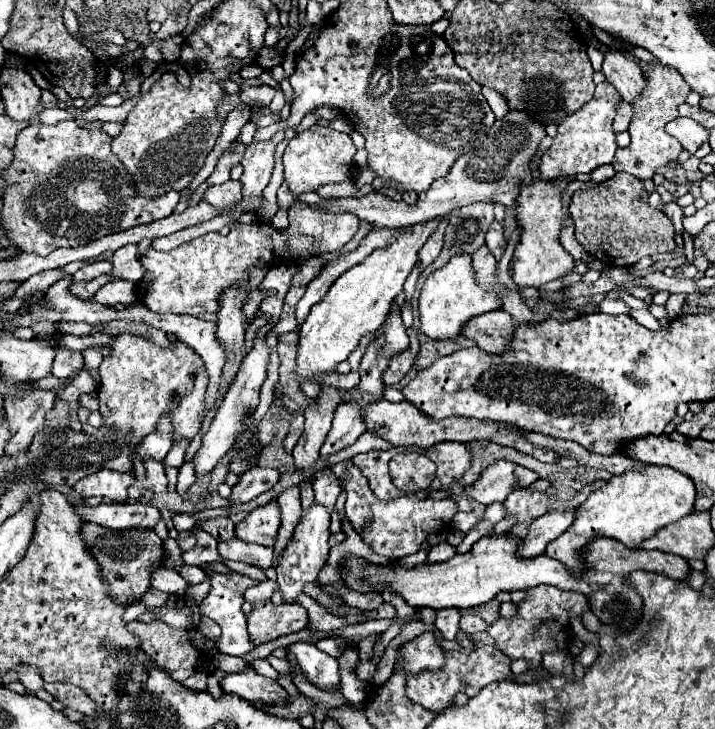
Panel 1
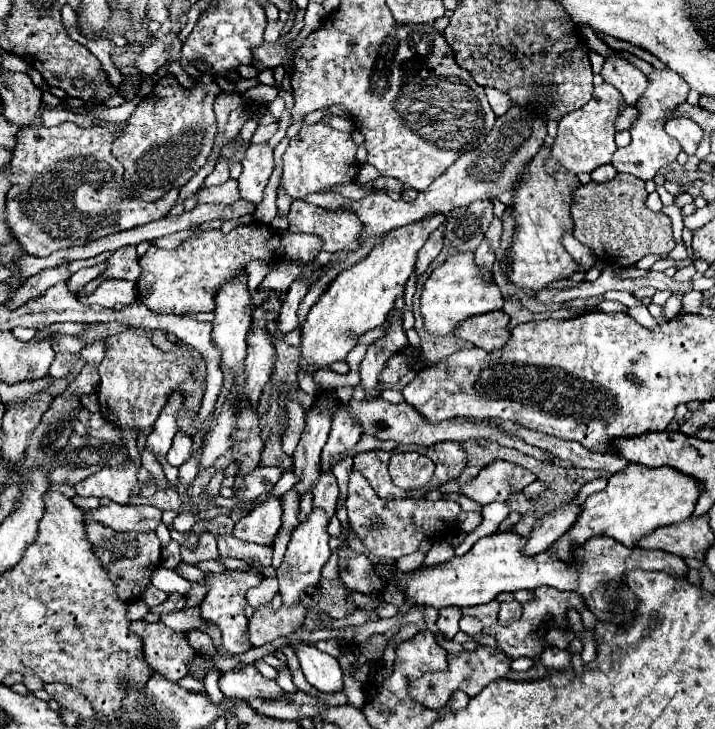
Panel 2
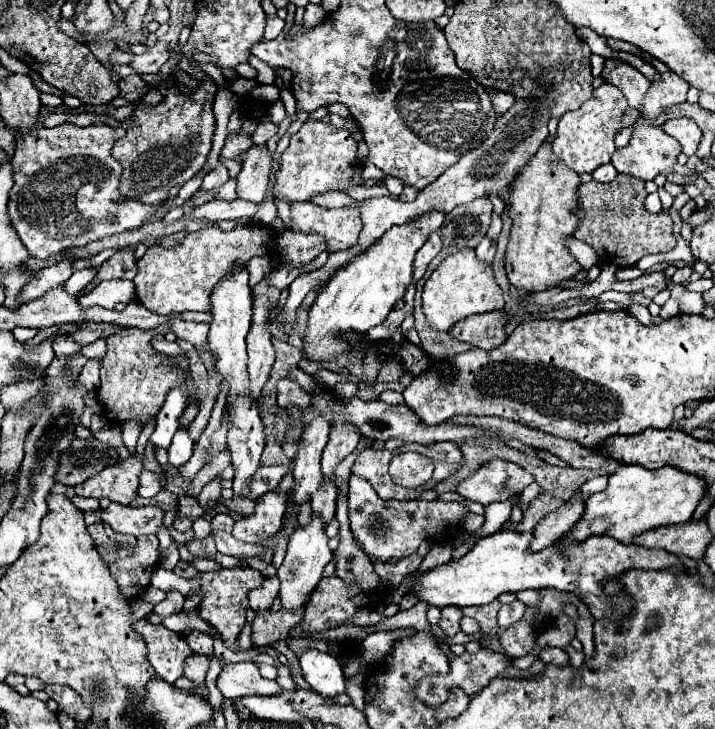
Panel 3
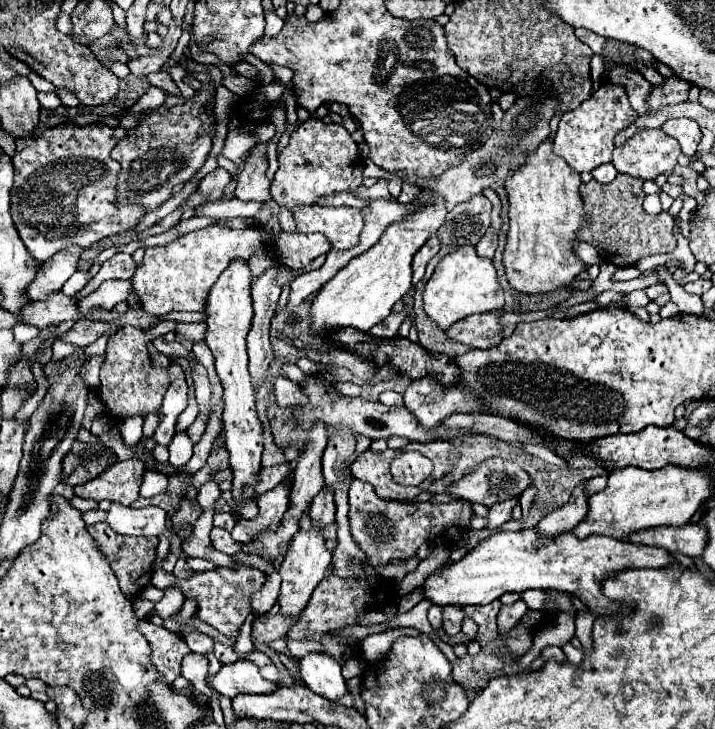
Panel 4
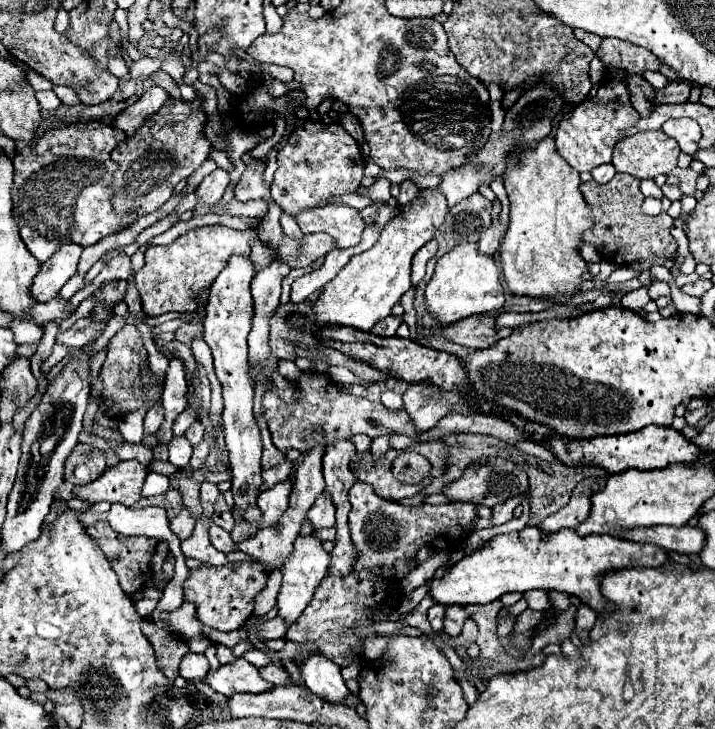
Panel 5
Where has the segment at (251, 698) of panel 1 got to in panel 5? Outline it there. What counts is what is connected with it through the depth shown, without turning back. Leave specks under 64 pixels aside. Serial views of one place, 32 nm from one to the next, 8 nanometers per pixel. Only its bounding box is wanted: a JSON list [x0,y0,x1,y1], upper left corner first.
[206,658,274,696]

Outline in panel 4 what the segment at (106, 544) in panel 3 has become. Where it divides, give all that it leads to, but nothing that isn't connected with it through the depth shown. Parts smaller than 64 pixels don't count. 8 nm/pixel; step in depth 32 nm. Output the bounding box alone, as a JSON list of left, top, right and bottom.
[88,522,158,598]

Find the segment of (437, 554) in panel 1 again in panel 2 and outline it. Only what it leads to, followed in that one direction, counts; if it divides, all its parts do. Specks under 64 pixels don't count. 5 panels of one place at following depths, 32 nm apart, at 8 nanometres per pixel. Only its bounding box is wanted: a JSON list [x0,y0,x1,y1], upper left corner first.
[424,542,454,566]

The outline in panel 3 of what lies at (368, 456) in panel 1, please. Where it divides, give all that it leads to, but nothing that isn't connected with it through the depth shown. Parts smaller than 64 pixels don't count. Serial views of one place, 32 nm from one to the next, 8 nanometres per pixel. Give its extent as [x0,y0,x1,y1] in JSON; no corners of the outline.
[352,442,462,500]

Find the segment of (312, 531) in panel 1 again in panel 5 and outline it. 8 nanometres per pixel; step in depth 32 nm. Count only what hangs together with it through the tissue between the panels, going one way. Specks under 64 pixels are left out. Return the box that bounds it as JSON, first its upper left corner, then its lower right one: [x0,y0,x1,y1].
[278,532,330,624]

